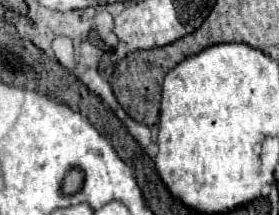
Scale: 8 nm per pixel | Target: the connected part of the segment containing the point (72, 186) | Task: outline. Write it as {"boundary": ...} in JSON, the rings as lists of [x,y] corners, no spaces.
{"boundary":[[[84,173],[83,178],[75,175],[67,175],[64,179],[62,190],[67,195],[73,194],[78,190],[80,190],[80,188],[83,185],[83,182],[84,182]]]}

